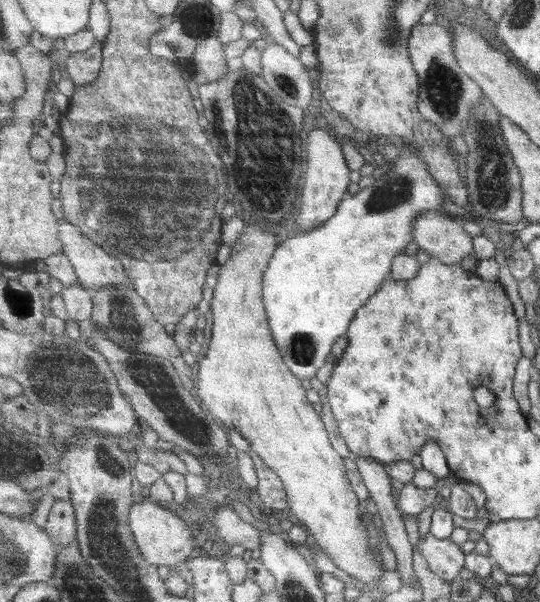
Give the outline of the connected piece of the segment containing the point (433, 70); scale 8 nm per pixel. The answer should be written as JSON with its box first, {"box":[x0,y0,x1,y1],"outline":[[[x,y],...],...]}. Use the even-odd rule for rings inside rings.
{"box":[407,23,483,162],"outline":[[[417,23],[411,27],[407,43],[407,55],[418,78],[419,92],[416,107],[419,114],[439,129],[450,153],[457,162],[457,154],[450,146],[450,139],[462,136],[470,108],[483,99],[481,89],[463,74],[453,55],[450,31],[441,25]]]}

